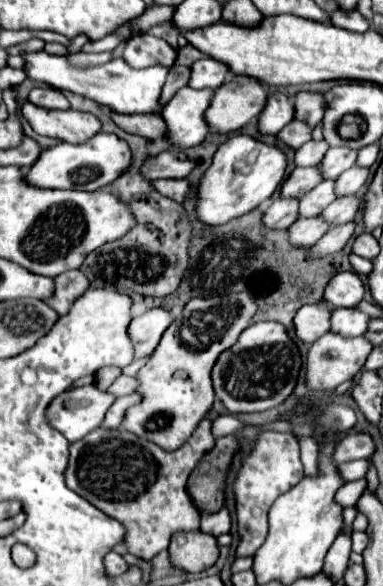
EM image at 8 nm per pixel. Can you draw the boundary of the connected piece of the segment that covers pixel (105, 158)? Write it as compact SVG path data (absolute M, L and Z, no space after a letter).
M100 132L86 144L60 142L42 152L36 164L26 172L26 182L40 188L62 188L62 190L100 190L112 184L122 172L128 172L132 164L130 146L116 134Z

